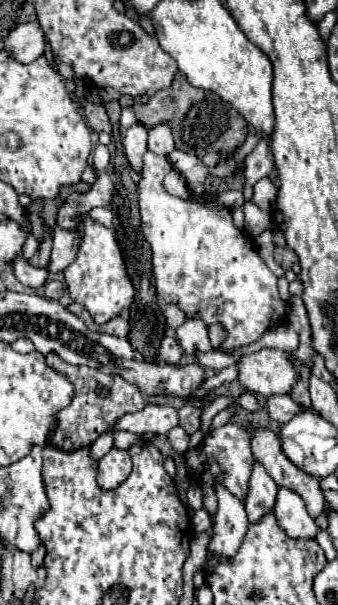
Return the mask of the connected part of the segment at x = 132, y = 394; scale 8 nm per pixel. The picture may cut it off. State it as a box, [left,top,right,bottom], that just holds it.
[47,353,145,451]

